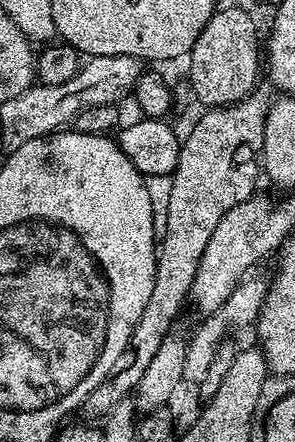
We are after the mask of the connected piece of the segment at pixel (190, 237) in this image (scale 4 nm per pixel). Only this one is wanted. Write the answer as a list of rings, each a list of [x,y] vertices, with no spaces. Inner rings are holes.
[[[247,97],[241,103],[232,107],[216,107],[201,112],[203,115],[190,127],[190,132],[181,140],[180,161],[178,168],[170,176],[172,181],[172,194],[168,200],[168,217],[164,220],[163,229],[160,231],[160,242],[156,247],[158,260],[156,261],[156,277],[152,285],[152,297],[148,297],[148,305],[144,305],[144,313],[140,313],[140,321],[124,349],[124,353],[116,360],[114,372],[105,379],[82,402],[81,414],[86,414],[90,421],[98,421],[110,414],[116,405],[127,402],[137,392],[140,377],[144,377],[144,369],[148,369],[152,357],[156,357],[156,349],[164,341],[166,335],[171,334],[174,318],[187,302],[190,286],[196,277],[197,266],[200,265],[204,249],[211,240],[216,225],[233,206],[247,201],[259,190],[257,175],[260,175],[259,156],[264,145],[264,127],[266,125],[266,107],[258,104],[254,97]]]

